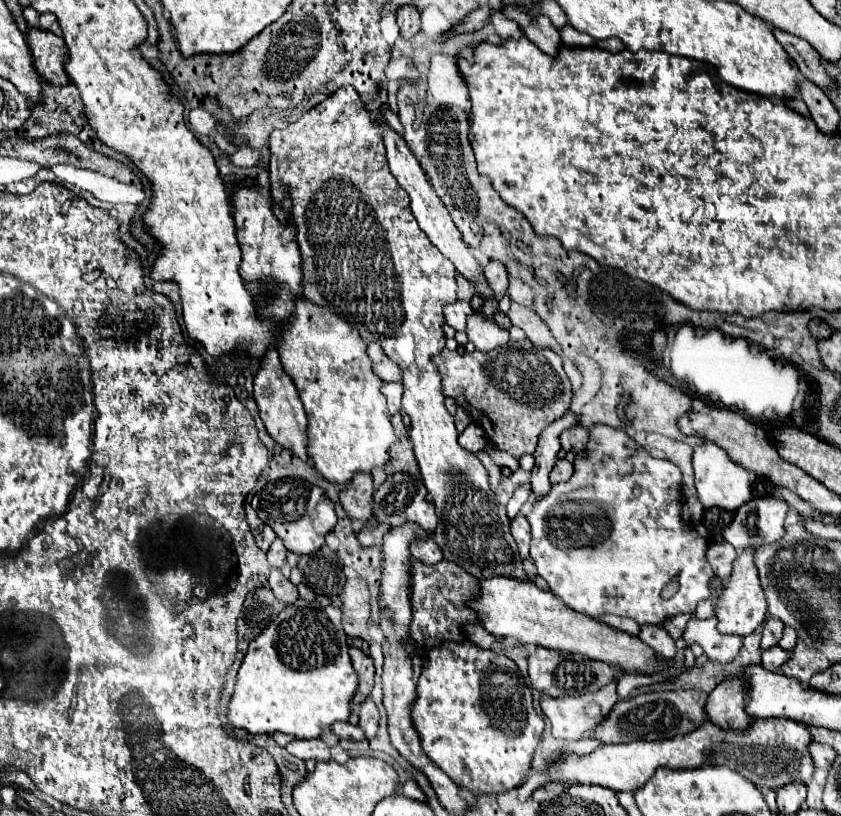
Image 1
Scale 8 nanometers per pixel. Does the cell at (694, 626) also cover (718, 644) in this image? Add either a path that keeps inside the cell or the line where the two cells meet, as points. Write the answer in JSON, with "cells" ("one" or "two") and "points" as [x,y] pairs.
{"cells":"one","points":[[707,635]]}

